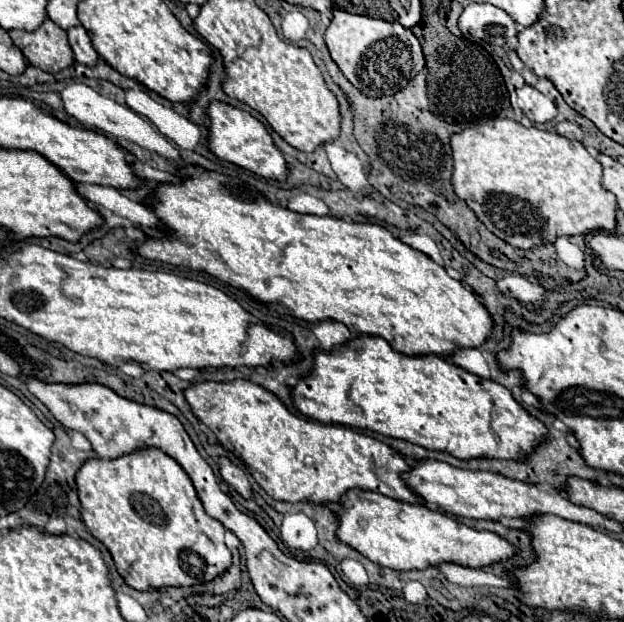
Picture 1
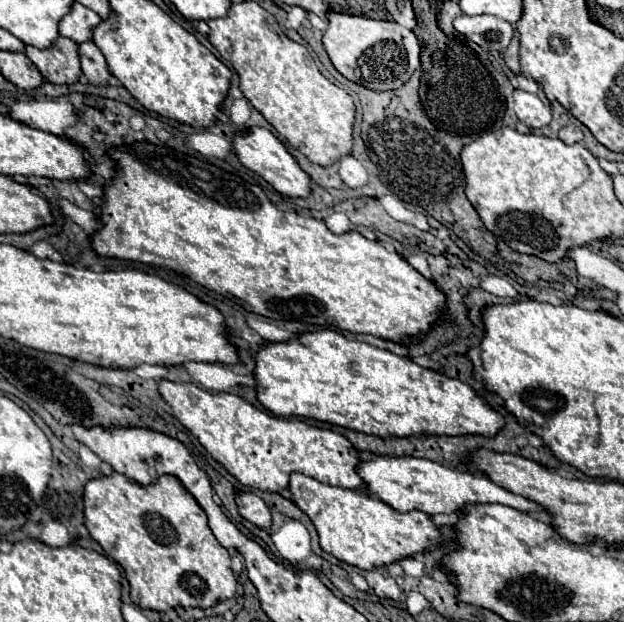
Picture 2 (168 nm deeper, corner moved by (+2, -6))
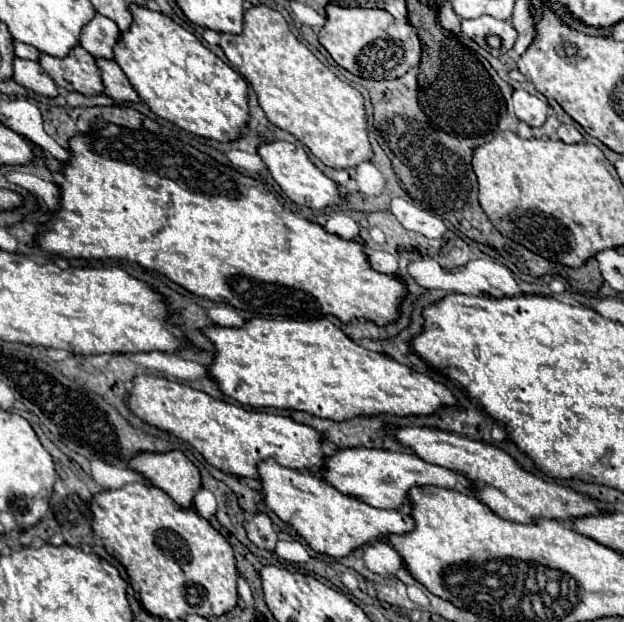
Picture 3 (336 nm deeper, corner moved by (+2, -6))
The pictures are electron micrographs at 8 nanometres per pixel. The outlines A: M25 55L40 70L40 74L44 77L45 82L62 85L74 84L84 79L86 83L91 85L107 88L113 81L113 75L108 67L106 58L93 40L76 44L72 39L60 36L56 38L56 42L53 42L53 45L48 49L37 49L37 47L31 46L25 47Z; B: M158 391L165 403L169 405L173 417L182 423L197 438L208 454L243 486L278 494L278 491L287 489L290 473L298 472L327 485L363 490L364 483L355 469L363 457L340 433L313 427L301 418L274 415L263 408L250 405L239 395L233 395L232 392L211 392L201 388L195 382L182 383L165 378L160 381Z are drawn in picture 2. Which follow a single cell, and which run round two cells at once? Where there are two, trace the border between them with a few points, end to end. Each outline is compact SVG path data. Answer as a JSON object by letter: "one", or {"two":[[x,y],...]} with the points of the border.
{"A":{"two":[[79,44],[78,56],[84,78]]},"B":"one"}

